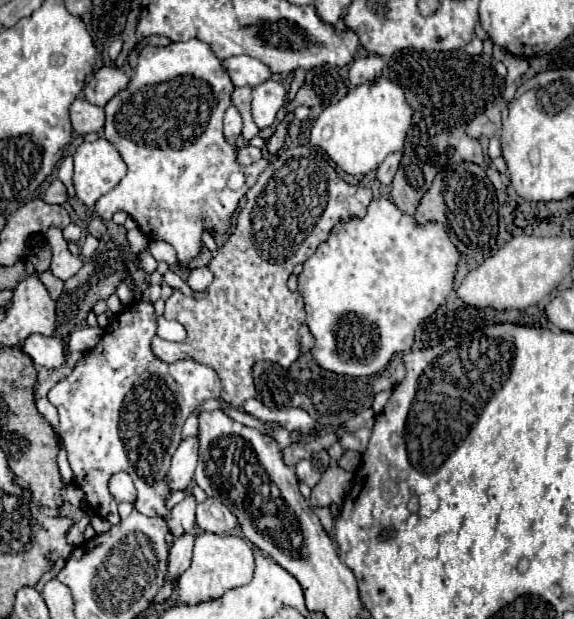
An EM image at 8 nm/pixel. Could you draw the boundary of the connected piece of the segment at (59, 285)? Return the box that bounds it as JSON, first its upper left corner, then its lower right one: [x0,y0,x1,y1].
[38,272,64,298]

